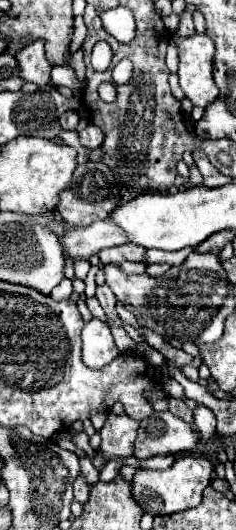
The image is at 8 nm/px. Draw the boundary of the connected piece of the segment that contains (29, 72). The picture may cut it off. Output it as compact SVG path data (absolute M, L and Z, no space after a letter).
M33 40L17 52L17 62L21 74L27 82L35 82L37 86L45 86L51 78L51 64L47 60L43 40Z

